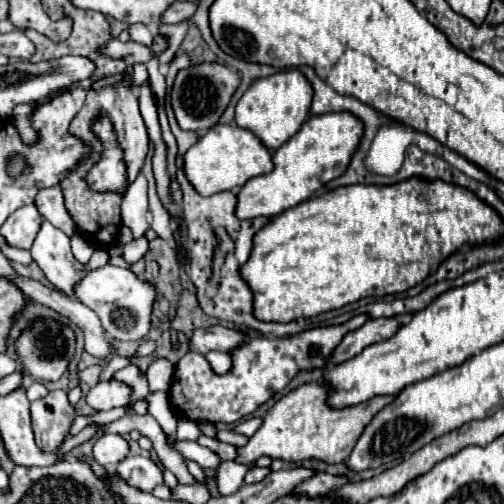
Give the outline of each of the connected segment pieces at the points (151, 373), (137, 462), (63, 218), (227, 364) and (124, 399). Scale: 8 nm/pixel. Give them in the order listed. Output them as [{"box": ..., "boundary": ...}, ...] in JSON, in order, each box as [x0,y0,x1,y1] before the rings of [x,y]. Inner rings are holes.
[{"box":[147,357,175,391],"boundary":[[[163,357],[155,359],[147,369],[147,379],[149,379],[151,391],[169,391],[173,373],[175,373],[175,365],[169,359],[163,359]]]},{"box":[115,455,163,491],"boundary":[[[127,455],[115,467],[115,471],[119,475],[123,475],[123,479],[127,479],[127,483],[131,483],[133,487],[137,487],[141,491],[153,491],[157,485],[163,485],[163,469],[149,457]]]},{"box":[35,187,75,235],"boundary":[[[49,187],[39,191],[39,195],[35,197],[35,205],[39,207],[41,215],[53,223],[55,227],[63,229],[67,235],[75,235],[75,223],[71,221],[71,215],[67,213],[65,205],[63,205],[63,193],[61,187]]]},{"box":[205,351,233,375],"boundary":[[[213,351],[213,353],[207,353],[205,359],[209,361],[211,369],[213,369],[217,375],[225,375],[225,373],[229,373],[231,367],[233,367],[233,361],[231,361],[231,355],[229,355],[229,353],[217,353],[217,351]]]},{"box":[87,379,133,409],"boundary":[[[109,379],[109,381],[101,381],[89,391],[87,403],[93,409],[115,409],[115,407],[129,405],[131,395],[133,395],[133,389],[129,385]]]}]

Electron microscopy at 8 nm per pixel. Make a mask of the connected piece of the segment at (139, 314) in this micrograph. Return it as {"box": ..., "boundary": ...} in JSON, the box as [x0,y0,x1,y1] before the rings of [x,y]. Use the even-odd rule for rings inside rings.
{"box":[75,265,157,341],"boundary":[[[105,265],[101,269],[89,271],[85,279],[77,285],[75,295],[81,303],[97,313],[105,333],[119,341],[139,341],[151,329],[151,313],[157,299],[157,289],[153,283],[137,277],[131,269],[121,269]]]}

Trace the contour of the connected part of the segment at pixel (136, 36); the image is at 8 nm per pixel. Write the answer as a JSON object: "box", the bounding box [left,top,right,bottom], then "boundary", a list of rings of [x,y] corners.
{"box":[129,23,153,45],"boundary":[[[137,23],[137,25],[131,25],[131,27],[129,27],[129,33],[131,33],[131,39],[133,39],[133,41],[143,43],[143,45],[151,45],[153,33],[151,33],[149,27],[143,27],[141,23]]]}

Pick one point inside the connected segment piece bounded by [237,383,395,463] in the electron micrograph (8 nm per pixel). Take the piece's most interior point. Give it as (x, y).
(302, 425)

